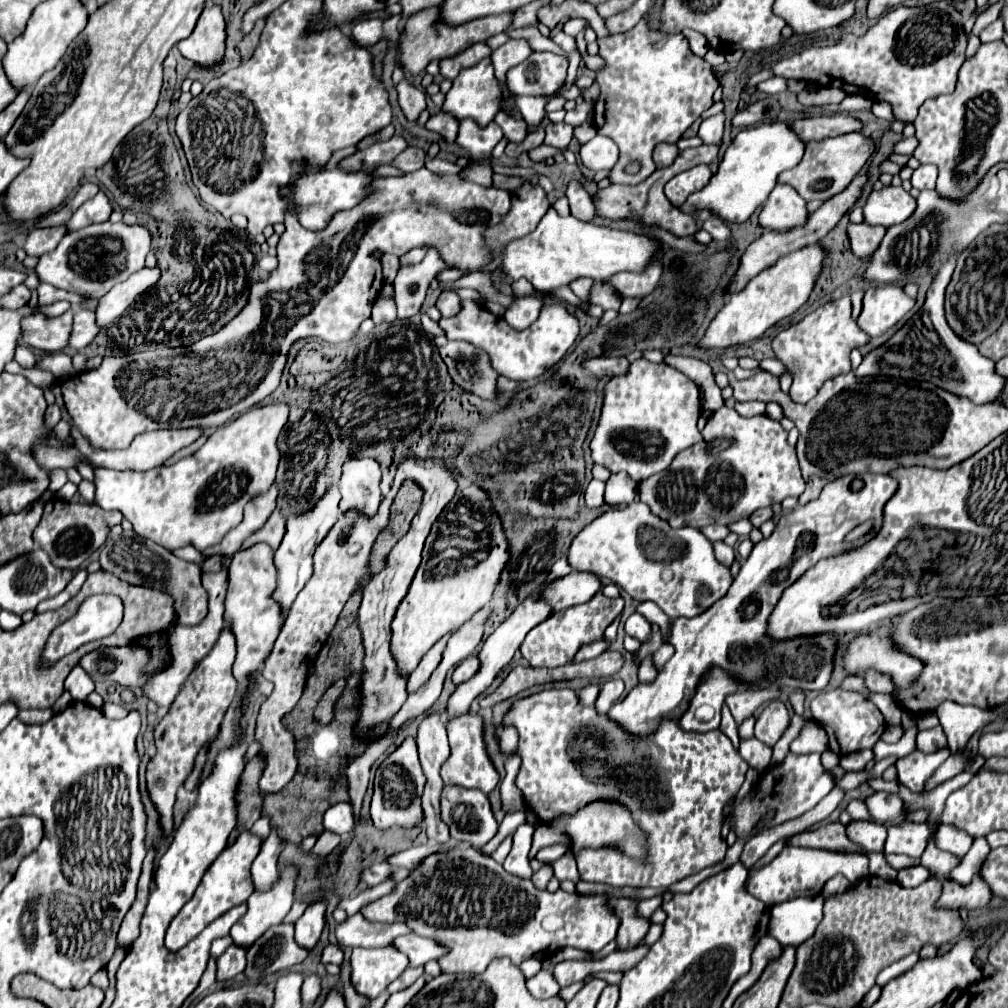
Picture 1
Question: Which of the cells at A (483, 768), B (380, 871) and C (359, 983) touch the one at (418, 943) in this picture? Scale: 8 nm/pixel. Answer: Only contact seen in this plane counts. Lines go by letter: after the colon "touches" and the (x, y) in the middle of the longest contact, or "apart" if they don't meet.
A: apart
B: apart
C: touches (401, 952)

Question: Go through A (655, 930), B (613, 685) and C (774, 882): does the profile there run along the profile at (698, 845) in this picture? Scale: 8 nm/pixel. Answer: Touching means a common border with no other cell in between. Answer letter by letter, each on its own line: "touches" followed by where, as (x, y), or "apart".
A: apart
B: touches (598, 711)
C: apart

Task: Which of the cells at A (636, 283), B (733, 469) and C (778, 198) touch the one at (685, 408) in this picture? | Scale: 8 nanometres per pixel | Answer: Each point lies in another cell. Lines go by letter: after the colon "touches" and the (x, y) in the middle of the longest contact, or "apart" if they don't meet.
A: apart
B: touches (672, 460)
C: apart

